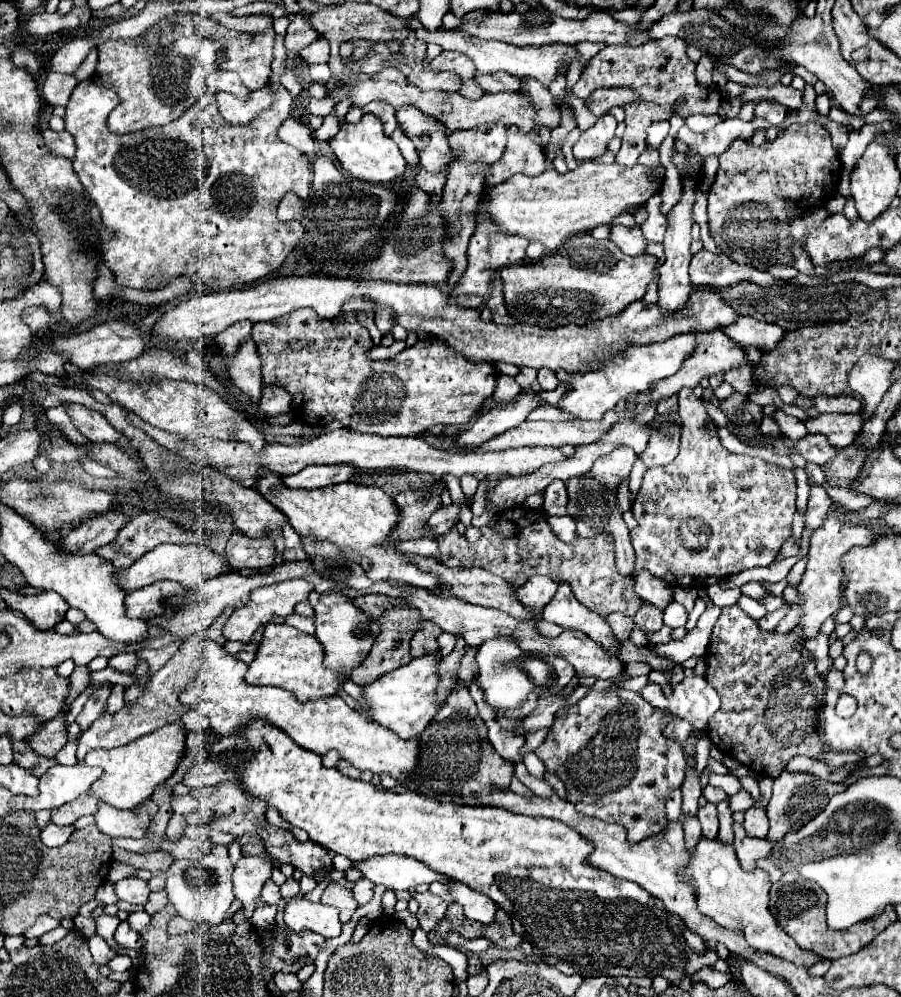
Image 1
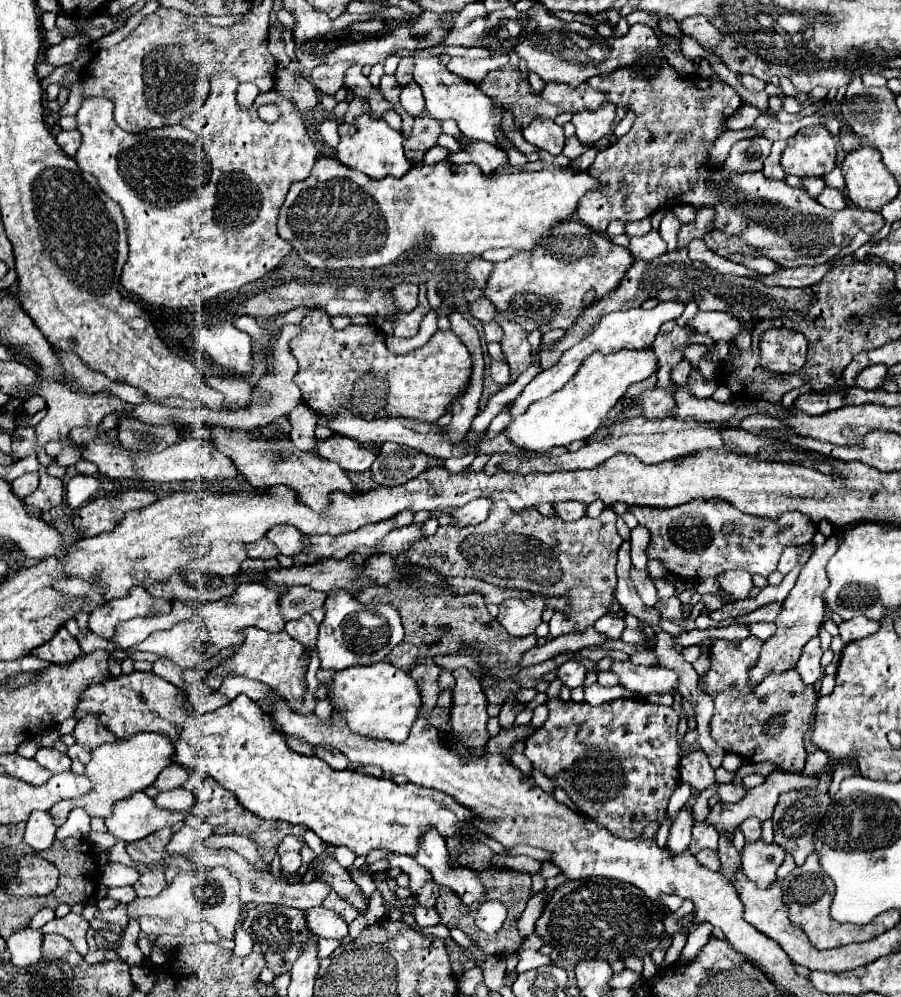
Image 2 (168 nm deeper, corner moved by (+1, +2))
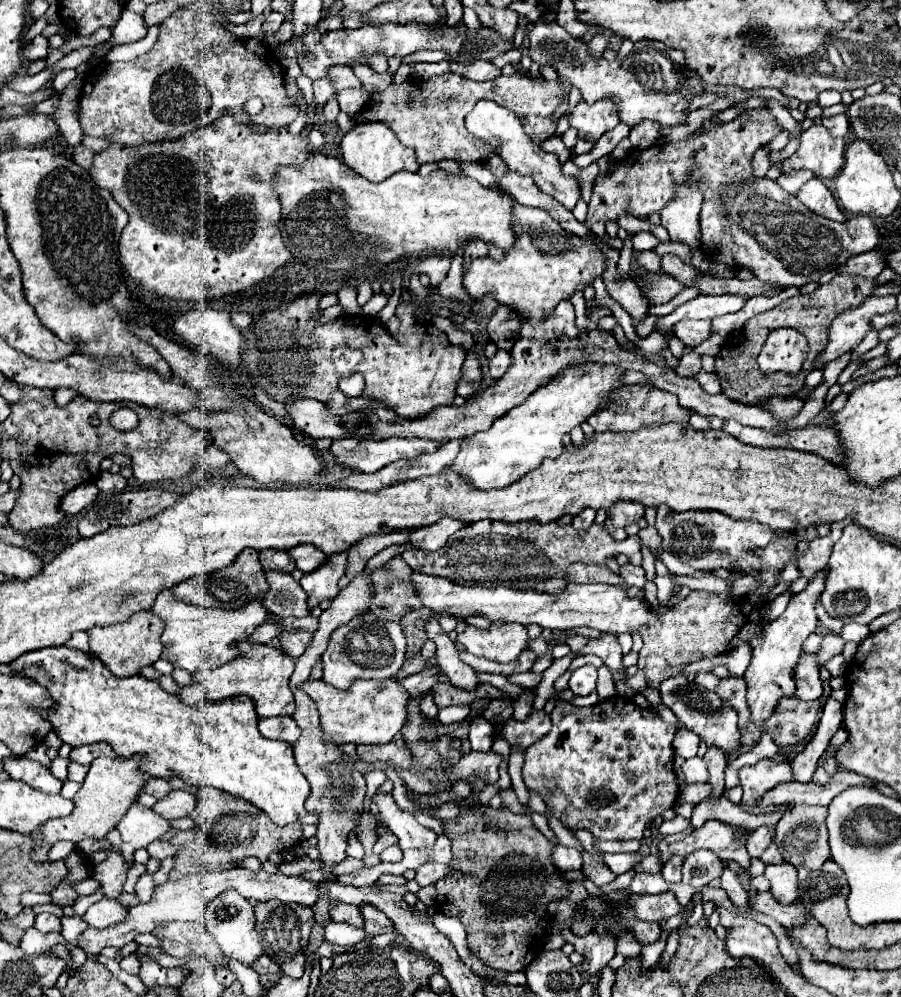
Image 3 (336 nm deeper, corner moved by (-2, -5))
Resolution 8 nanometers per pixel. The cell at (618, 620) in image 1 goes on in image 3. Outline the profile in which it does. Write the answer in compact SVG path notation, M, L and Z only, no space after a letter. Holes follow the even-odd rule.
M600 634L600 638L590 640L578 654L596 654L610 670L622 670L622 650L616 634Z

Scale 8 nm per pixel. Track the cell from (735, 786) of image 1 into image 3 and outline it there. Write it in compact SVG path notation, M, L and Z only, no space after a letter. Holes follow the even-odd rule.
M700 756L688 758L682 764L682 772L684 772L684 778L686 778L688 784L704 784L704 782L708 782L708 776L710 776L708 768L706 768L706 762Z

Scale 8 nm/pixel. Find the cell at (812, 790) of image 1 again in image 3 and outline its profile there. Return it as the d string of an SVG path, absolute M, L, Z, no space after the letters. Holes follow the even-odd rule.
M798 804L792 810L784 812L780 822L776 824L776 838L782 856L796 868L820 870L822 864L830 858L828 848L828 832L826 832L826 806L806 806Z

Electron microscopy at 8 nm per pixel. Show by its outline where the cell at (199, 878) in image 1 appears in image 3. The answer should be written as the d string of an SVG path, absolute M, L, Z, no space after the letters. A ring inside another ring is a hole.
M226 890L218 894L206 908L208 908L208 928L206 930L214 936L214 940L218 942L218 946L222 948L226 956L250 966L258 956L264 954L260 936L254 930L254 908L244 896L240 896L236 890Z

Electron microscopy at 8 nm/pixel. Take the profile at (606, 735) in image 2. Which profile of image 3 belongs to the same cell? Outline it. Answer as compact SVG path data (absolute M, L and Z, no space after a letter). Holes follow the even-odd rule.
M622 696L598 702L590 708L578 708L558 698L550 718L552 730L526 750L522 776L526 788L538 792L564 826L574 830L586 828L598 840L640 840L648 822L676 804L678 782L672 750L676 728L662 722L652 708L638 708Z

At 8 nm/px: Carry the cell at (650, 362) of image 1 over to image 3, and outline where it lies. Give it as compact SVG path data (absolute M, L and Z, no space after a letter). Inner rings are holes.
M598 362L560 372L558 378L538 388L524 404L506 412L486 432L476 432L466 438L452 468L448 470L470 478L472 486L480 490L504 488L506 484L512 484L516 476L538 468L544 458L558 458L564 450L562 438L582 426L596 412L596 408L608 408L612 404L612 396L624 386L624 374L624 368Z

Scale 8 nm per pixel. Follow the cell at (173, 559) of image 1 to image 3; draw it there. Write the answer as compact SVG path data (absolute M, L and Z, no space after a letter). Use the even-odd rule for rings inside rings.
M244 548L228 568L216 570L208 576L188 578L188 580L176 584L172 588L172 594L174 594L174 598L184 600L186 604L196 604L202 608L212 608L212 606L216 606L216 608L242 608L248 600L252 600L252 596L258 598L266 590L268 590L268 584L264 580L264 570L258 562L258 552L252 548Z

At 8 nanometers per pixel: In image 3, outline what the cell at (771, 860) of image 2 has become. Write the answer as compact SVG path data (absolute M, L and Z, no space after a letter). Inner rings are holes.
M790 862L766 866L764 870L766 880L770 882L770 892L780 904L792 904L796 900L796 888L798 888L798 878L796 878L796 868Z

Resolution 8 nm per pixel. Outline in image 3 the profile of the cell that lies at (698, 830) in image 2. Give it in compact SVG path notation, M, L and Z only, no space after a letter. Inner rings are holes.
M696 850L686 856L682 866L682 882L700 890L710 880L720 878L724 870L724 862L710 850Z

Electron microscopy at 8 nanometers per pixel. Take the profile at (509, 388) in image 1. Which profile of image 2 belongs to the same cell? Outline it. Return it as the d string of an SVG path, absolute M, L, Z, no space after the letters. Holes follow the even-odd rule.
M491 361L491 377L495 383L499 385L507 385L509 383L509 365L507 361Z

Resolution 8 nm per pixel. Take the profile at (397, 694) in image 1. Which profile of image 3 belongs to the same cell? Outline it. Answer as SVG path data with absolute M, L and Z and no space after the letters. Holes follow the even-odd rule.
M358 678L350 688L336 692L334 686L328 686L322 680L302 684L304 692L316 702L320 710L320 724L328 742L332 744L388 744L396 734L402 732L408 712L406 704L410 700L408 692L400 686L398 680L364 680Z

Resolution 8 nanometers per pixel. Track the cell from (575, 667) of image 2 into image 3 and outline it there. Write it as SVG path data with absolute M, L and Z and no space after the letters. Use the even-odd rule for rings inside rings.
M586 664L572 672L568 687L574 695L586 696L596 690L596 668Z

